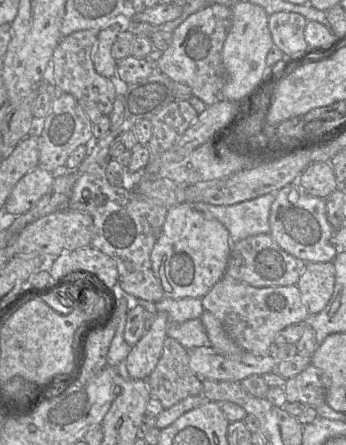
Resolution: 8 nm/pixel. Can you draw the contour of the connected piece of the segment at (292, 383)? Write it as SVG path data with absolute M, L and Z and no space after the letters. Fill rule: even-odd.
M312 364L298 375L287 379L284 391L288 402L302 402L313 407L326 402L319 371Z

